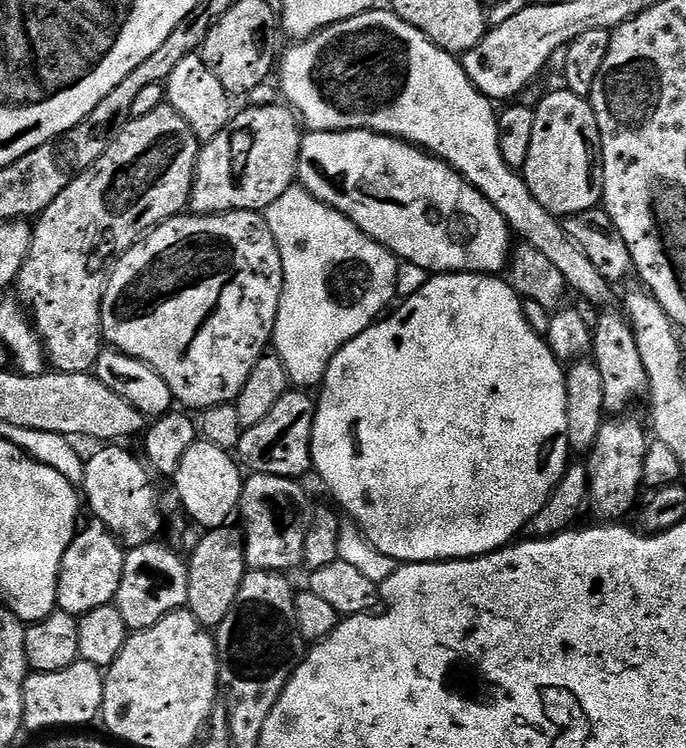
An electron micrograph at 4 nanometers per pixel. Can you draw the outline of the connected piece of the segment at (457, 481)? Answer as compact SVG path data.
M445 272L433 275L428 281L401 306L400 309L389 311L387 315L376 321L372 327L367 328L358 338L354 338L345 346L330 362L330 366L324 375L324 382L319 389L320 396L316 400L316 421L314 422L314 434L312 435L312 466L315 475L320 475L322 483L328 487L328 492L337 500L339 505L351 519L355 520L364 529L368 540L382 554L390 554L398 562L406 564L434 564L442 560L472 560L476 556L489 556L499 548L506 548L521 535L520 531L527 529L531 525L532 519L546 506L546 502L551 498L553 490L560 485L564 479L564 471L570 466L570 449L568 447L568 431L566 430L566 382L564 381L565 369L561 361L557 360L553 352L548 348L547 339L541 333L536 332L530 326L530 322L524 313L524 300L507 279L496 274L485 274L482 272Z

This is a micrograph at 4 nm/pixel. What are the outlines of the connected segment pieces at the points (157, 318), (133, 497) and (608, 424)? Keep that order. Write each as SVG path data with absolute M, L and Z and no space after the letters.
M259 211L217 212L215 216L199 214L172 216L145 232L130 250L120 253L115 261L108 277L108 289L102 298L102 310L100 311L104 343L120 352L125 352L127 356L133 356L146 362L163 378L166 386L170 386L173 401L185 409L203 410L219 404L231 404L242 390L242 386L246 386L246 378L250 378L250 370L254 370L258 358L265 355L267 348L264 347L269 347L272 331L278 318L278 306L282 298L283 285L282 258L278 254L274 234L270 234L268 221Z
M100 446L92 457L88 456L85 463L85 480L82 496L86 501L86 508L93 512L95 519L113 532L125 549L137 548L153 543L160 531L165 531L166 520L160 513L160 496L152 485L153 473L146 467L145 461L139 455L120 448L124 446Z
M616 414L605 419L602 430L586 460L588 469L587 507L600 522L620 522L628 511L637 507L644 483L644 459L648 453L650 432L636 416Z

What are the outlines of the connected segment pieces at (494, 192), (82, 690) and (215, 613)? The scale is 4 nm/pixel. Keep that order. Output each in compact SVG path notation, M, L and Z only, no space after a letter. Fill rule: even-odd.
M377 6L371 12L334 22L307 40L293 43L293 48L285 52L283 49L278 60L280 88L285 96L283 99L311 131L382 132L441 157L500 211L508 227L523 243L542 250L542 254L546 254L546 258L550 258L550 262L562 270L562 278L566 278L569 289L577 297L589 299L597 306L607 305L604 303L613 292L608 280L602 278L602 274L594 270L594 262L590 262L590 258L578 250L576 243L566 234L563 223L549 214L546 206L542 206L534 194L530 194L523 175L517 169L506 166L506 158L502 158L502 150L498 150L498 112L492 109L495 108L493 101L474 87L463 63L453 53L442 50L430 42L422 30L414 30L410 22L402 22L402 18L398 18L395 12L384 8Z
M75 660L66 670L32 672L24 682L24 728L40 732L59 724L88 724L101 715L105 673L85 660Z
M225 526L223 528L210 528L203 533L204 537L195 541L191 549L192 557L187 557L188 566L188 603L187 611L194 614L194 618L206 629L215 630L230 614L230 606L234 606L234 598L238 598L238 590L244 581L245 572L249 571L244 561L244 533L239 527Z

